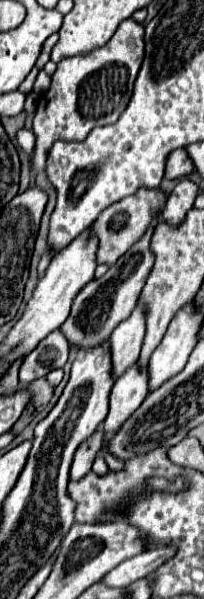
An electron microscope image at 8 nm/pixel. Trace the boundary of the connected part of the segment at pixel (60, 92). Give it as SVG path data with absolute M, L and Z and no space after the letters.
M127 18L119 24L111 40L85 56L71 56L57 64L51 86L39 96L33 132L37 136L35 154L31 160L31 174L45 172L47 152L57 140L83 140L97 126L117 122L119 114L127 108L133 94L133 84L143 62L143 24Z

